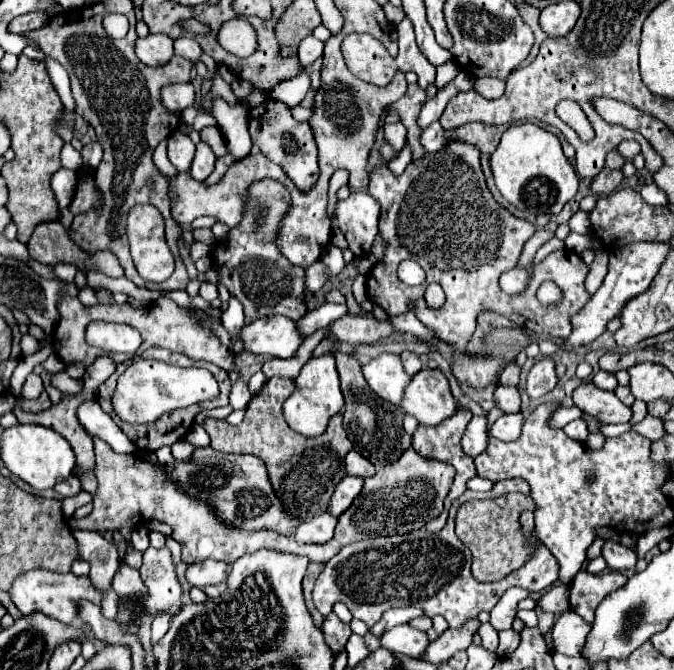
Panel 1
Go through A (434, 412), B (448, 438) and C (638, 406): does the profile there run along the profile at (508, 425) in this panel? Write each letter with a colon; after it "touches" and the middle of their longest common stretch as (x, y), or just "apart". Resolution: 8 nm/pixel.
A: apart
B: apart
C: apart

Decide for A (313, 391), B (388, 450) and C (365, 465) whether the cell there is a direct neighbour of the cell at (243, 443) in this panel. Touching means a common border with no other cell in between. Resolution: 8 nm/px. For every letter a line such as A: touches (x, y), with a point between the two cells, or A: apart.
A: touches (289, 424)
B: touches (345, 431)
C: touches (343, 460)

